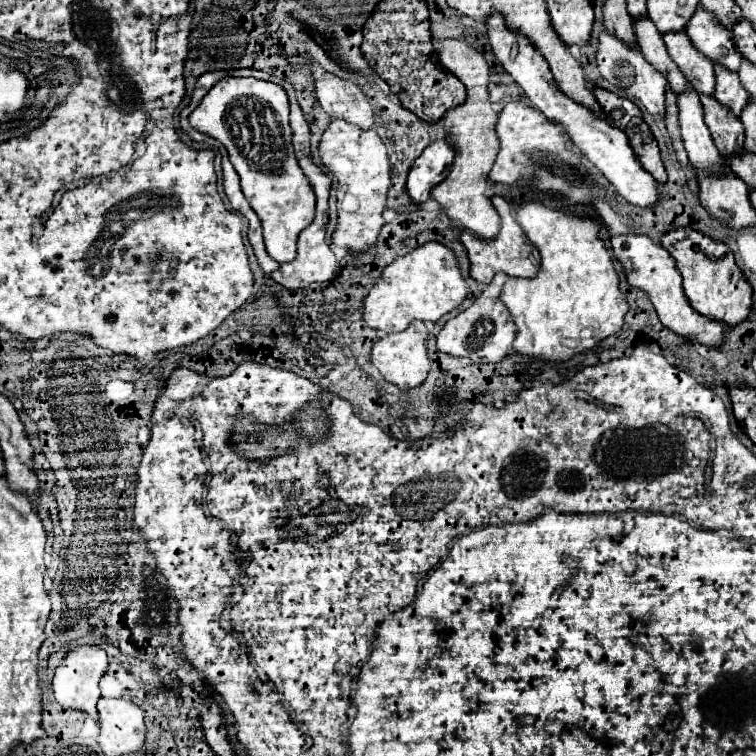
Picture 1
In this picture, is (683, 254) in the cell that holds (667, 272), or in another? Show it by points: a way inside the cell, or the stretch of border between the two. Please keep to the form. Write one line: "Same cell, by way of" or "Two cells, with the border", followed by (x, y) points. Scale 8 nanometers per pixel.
Two cells, with the border (660, 244), (675, 260), (677, 269), (682, 275), (683, 291), (689, 303), (701, 315), (719, 321), (724, 326)

